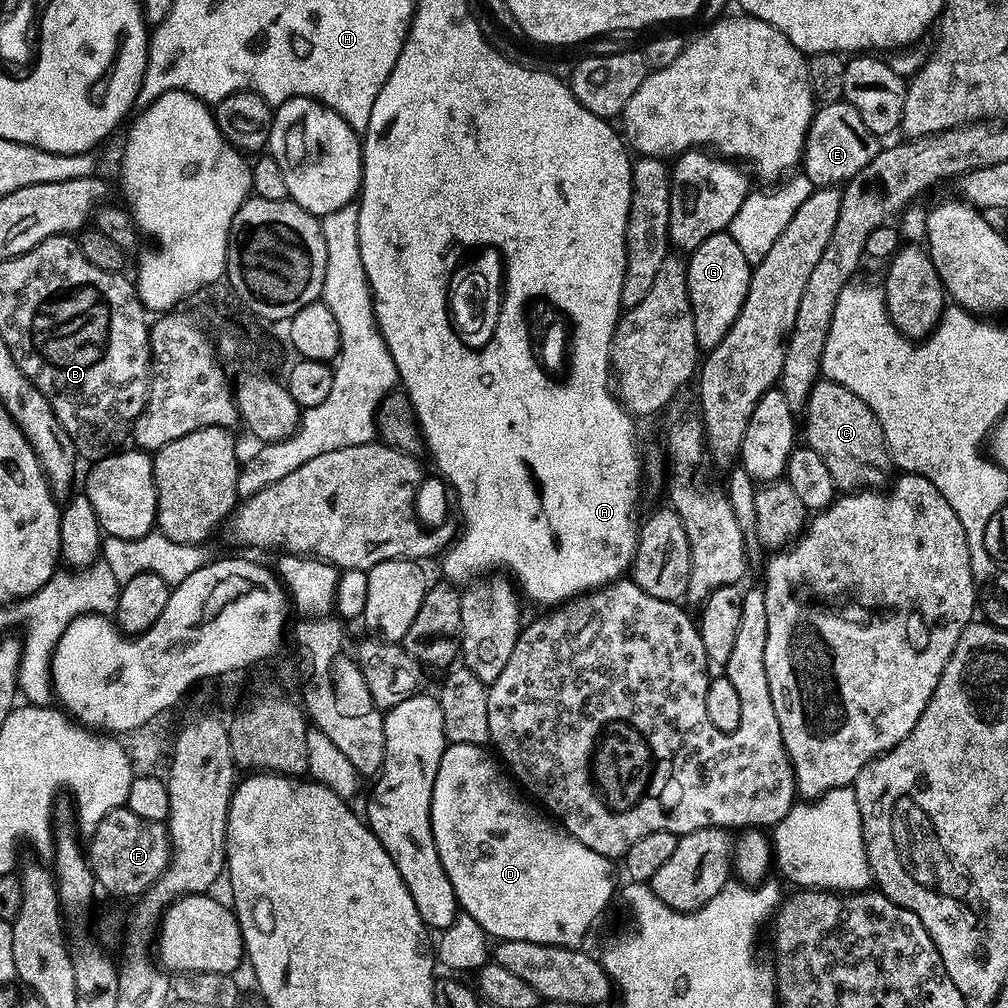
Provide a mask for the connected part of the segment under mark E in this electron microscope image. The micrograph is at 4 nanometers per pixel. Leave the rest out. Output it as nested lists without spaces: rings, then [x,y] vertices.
[[[847,102],[821,103],[808,127],[808,137],[804,143],[802,157],[802,172],[810,178],[814,186],[840,186],[852,180],[856,174],[869,165],[870,160],[878,155],[881,149],[881,141],[873,132],[866,130],[866,122],[862,122],[862,117],[858,115],[858,110],[854,110],[854,106],[850,106]]]

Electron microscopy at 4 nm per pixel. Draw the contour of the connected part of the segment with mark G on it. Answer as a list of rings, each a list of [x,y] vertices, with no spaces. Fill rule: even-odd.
[[[726,230],[710,234],[706,242],[690,253],[687,261],[688,293],[690,310],[694,314],[696,346],[701,350],[711,350],[718,346],[718,342],[722,342],[722,338],[726,338],[730,326],[734,326],[734,318],[738,318],[742,310],[742,302],[746,302],[753,265],[749,264],[738,242],[734,242]]]

